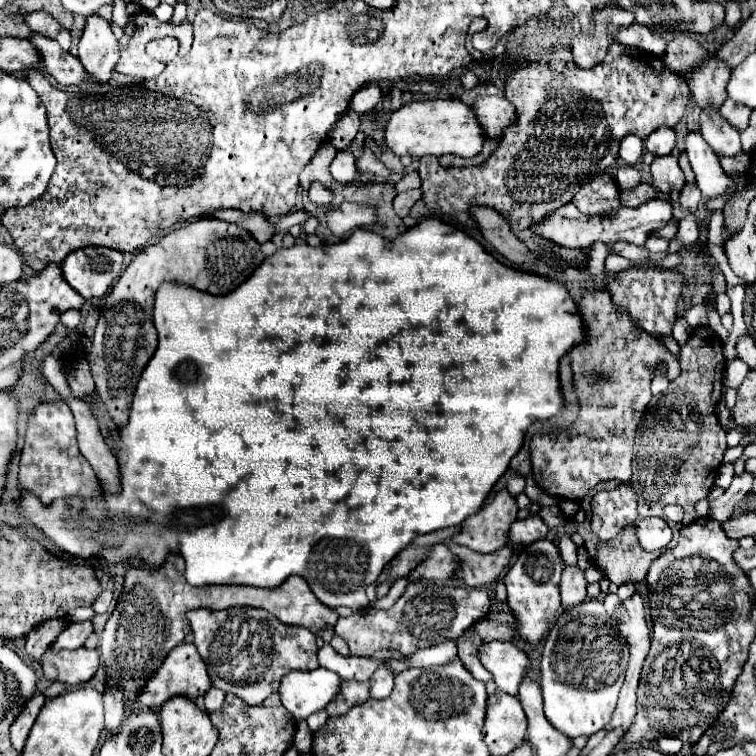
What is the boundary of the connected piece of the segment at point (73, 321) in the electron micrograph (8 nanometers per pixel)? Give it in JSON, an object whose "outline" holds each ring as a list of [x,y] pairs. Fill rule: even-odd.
{"outline":[[[67,310],[61,316],[63,316],[63,324],[69,328],[69,332],[75,332],[77,324],[81,322],[81,312],[79,310]]]}

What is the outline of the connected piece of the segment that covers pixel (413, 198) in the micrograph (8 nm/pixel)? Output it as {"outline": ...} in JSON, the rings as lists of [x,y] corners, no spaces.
{"outline":[[[421,190],[401,192],[401,194],[397,194],[395,200],[393,200],[393,208],[395,208],[395,212],[397,212],[401,218],[405,218],[405,216],[409,216],[413,204],[415,204],[419,198],[421,198]]]}

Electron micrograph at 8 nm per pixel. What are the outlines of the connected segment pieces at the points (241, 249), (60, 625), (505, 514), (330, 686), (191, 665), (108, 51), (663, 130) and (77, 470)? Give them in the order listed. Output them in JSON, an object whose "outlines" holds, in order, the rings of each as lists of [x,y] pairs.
{"outlines":[[[[223,220],[189,222],[183,228],[165,234],[157,244],[143,248],[131,260],[113,290],[105,296],[95,326],[93,348],[89,352],[97,392],[117,426],[123,426],[129,418],[133,390],[157,342],[157,330],[153,328],[153,300],[159,284],[175,280],[191,284],[203,292],[229,294],[243,284],[263,260],[265,254],[261,252],[261,244],[253,240],[253,234]]],[[[68,616],[65,618],[53,618],[51,620],[46,620],[41,623],[33,632],[29,632],[25,636],[25,650],[27,654],[33,658],[33,660],[41,660],[41,656],[50,646],[57,635],[64,629],[67,622],[63,619],[68,619]]],[[[503,488],[477,514],[463,522],[463,530],[453,536],[453,542],[483,554],[493,552],[509,544],[509,528],[517,520],[517,512],[515,496]]],[[[327,668],[291,670],[281,680],[279,696],[295,720],[307,720],[335,698],[339,684],[341,678]]],[[[183,642],[177,648],[173,648],[173,652],[169,652],[169,656],[161,664],[161,668],[147,682],[143,694],[137,698],[137,702],[143,704],[143,706],[149,706],[149,708],[159,708],[173,696],[185,696],[189,700],[195,700],[197,696],[203,696],[211,686],[213,684],[209,684],[209,674],[207,674],[205,662],[201,660],[195,644],[185,644]]],[[[91,14],[87,16],[83,36],[77,46],[77,56],[91,78],[107,82],[119,60],[119,42],[113,36],[111,22]]],[[[661,126],[655,132],[651,132],[645,140],[647,152],[653,156],[669,156],[675,148],[675,130],[669,126]]],[[[63,402],[53,404],[39,404],[29,418],[27,434],[25,434],[25,446],[21,454],[19,464],[19,488],[33,492],[41,502],[49,504],[57,498],[69,498],[69,496],[101,496],[99,480],[91,468],[91,464],[85,460],[85,456],[77,448],[75,438],[75,422],[71,408]]]]}

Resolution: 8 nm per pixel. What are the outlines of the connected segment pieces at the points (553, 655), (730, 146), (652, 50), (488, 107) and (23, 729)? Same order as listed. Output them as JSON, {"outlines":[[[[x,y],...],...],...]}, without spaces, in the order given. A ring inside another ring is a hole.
{"outlines":[[[[585,600],[579,606],[565,608],[565,614],[561,614],[555,620],[553,628],[545,638],[541,658],[541,690],[545,702],[545,716],[549,718],[551,726],[569,738],[591,736],[605,728],[617,706],[617,696],[619,688],[623,686],[625,668],[627,668],[625,638],[619,634],[617,624],[607,616],[603,604],[599,600]]],[[[701,112],[701,136],[717,156],[737,156],[743,152],[739,132],[725,118],[713,112]]],[[[631,24],[629,28],[625,28],[625,32],[621,30],[617,38],[621,44],[631,46],[631,48],[641,48],[641,50],[657,56],[657,58],[661,58],[665,48],[667,48],[665,38],[661,38],[655,30],[641,26],[641,24]]],[[[479,96],[473,104],[473,110],[477,112],[487,136],[495,140],[501,140],[505,128],[517,124],[517,112],[505,96]]],[[[37,692],[37,694],[27,702],[27,706],[23,708],[23,712],[17,716],[17,720],[15,720],[13,726],[11,726],[11,744],[13,744],[13,748],[15,748],[19,754],[21,754],[23,748],[25,748],[25,740],[27,740],[27,736],[29,736],[29,732],[31,732],[31,726],[33,726],[35,718],[37,718],[39,710],[43,708],[43,704],[45,704],[45,696],[43,696],[41,692]]]]}

